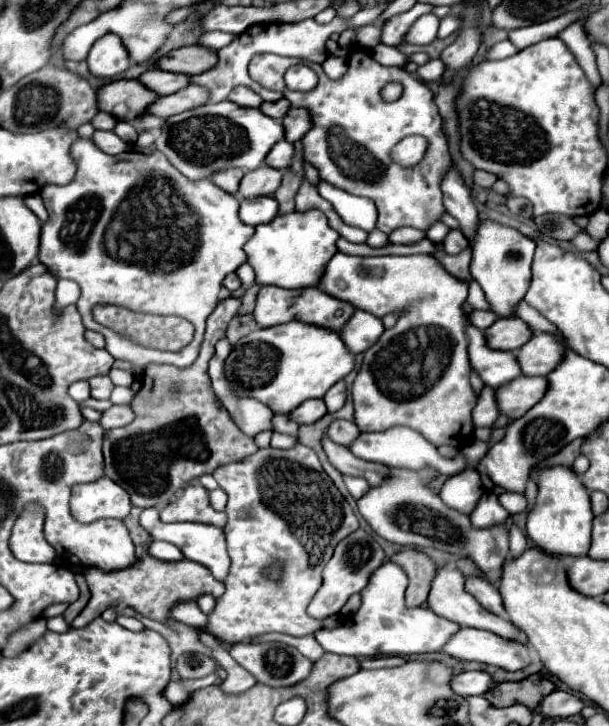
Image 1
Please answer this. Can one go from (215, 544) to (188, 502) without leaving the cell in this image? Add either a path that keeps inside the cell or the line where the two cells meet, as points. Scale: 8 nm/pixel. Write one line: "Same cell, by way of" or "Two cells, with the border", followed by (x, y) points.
Two cells, with the border (160, 510), (160, 520), (163, 523), (201, 522), (205, 523), (206, 525), (215, 525), (216, 527), (221, 527), (222, 529), (224, 529)

